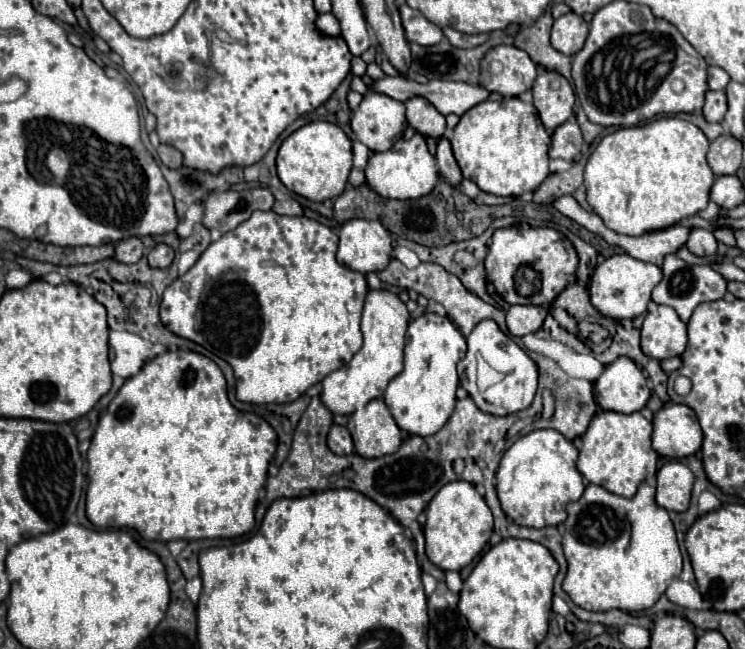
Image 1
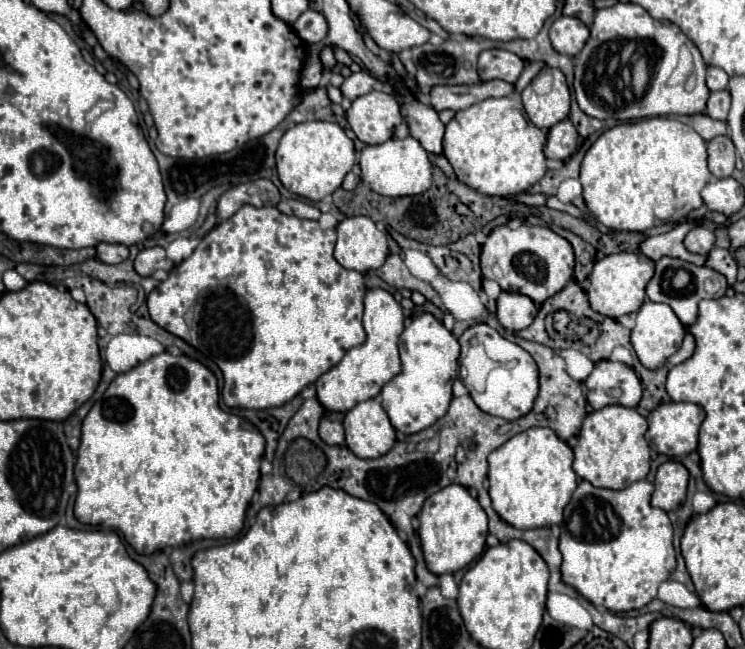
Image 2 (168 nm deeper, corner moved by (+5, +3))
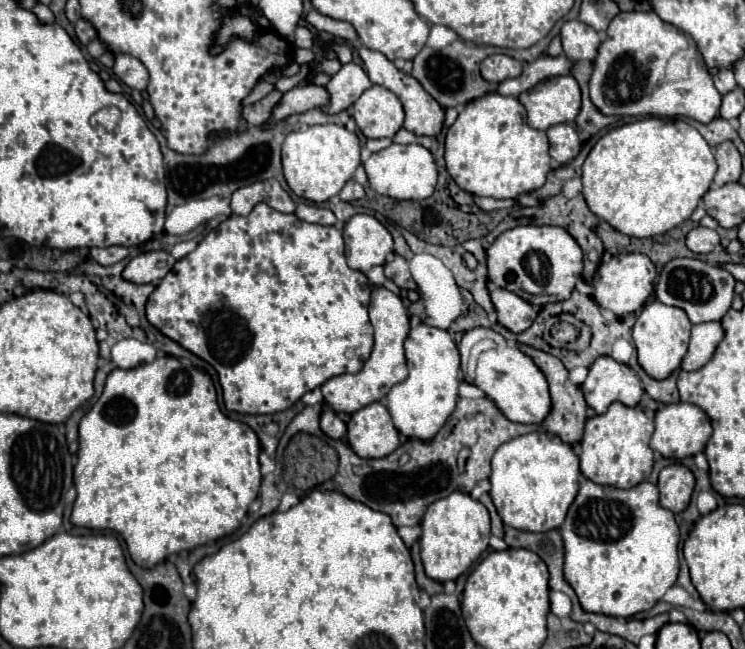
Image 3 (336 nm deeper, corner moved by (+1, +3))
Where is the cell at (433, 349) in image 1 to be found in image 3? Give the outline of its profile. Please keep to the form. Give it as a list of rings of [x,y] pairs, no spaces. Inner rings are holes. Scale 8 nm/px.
[[[418,324],[410,330],[404,348],[410,376],[388,392],[386,406],[400,434],[418,440],[432,440],[456,408],[460,354],[448,330],[438,330],[426,324]]]

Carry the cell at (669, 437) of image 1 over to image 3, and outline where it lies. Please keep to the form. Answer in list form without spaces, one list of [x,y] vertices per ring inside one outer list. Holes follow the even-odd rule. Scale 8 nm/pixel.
[[[678,402],[678,404],[666,404],[656,412],[656,430],[650,440],[650,448],[664,458],[688,458],[698,452],[704,452],[706,442],[712,434],[710,418],[706,412],[694,404]]]

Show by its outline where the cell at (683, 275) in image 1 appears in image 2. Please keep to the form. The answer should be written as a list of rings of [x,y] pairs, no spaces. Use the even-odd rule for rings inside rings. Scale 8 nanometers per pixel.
[[[664,256],[662,260],[656,262],[656,274],[648,282],[646,294],[652,302],[662,302],[668,304],[676,316],[680,318],[682,324],[694,324],[698,316],[698,302],[704,298],[722,298],[726,294],[726,278],[718,274],[716,270],[708,266],[696,266],[690,262],[684,262],[680,258],[668,258]],[[710,284],[710,286],[708,286]]]

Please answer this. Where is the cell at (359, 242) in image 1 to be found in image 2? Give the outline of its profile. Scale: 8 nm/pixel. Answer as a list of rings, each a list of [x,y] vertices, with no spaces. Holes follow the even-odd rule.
[[[368,216],[344,218],[338,226],[338,242],[334,248],[334,258],[344,268],[356,272],[378,270],[388,256],[386,234],[376,228]]]

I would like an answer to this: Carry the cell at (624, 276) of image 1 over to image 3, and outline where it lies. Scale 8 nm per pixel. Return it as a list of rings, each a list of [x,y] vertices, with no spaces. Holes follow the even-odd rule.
[[[618,254],[618,256],[612,256],[608,262],[600,264],[600,268],[594,276],[594,282],[592,282],[594,294],[592,294],[592,298],[602,308],[614,312],[616,316],[636,312],[644,306],[648,296],[654,292],[656,276],[658,276],[658,270],[646,254]]]

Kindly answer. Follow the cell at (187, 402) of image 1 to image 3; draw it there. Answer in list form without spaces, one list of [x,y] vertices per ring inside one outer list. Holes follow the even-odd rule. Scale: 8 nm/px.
[[[158,356],[152,364],[142,364],[134,370],[114,368],[106,378],[102,396],[92,406],[92,410],[88,414],[84,414],[84,418],[80,420],[78,434],[80,434],[80,438],[78,438],[80,448],[78,448],[78,462],[74,466],[74,486],[76,486],[78,496],[76,496],[70,520],[72,520],[72,524],[82,526],[82,528],[118,532],[126,540],[130,558],[140,568],[154,568],[156,564],[166,560],[166,556],[170,556],[170,554],[178,554],[182,550],[196,548],[200,544],[206,544],[206,540],[218,540],[218,538],[230,534],[232,530],[236,530],[240,526],[240,520],[246,516],[248,506],[258,496],[258,488],[260,488],[260,480],[262,480],[260,464],[258,464],[258,454],[260,454],[258,436],[254,434],[254,430],[248,424],[230,420],[220,412],[218,400],[216,400],[216,390],[214,390],[214,384],[208,374],[204,374],[196,368],[184,368],[182,362],[172,356]]]

